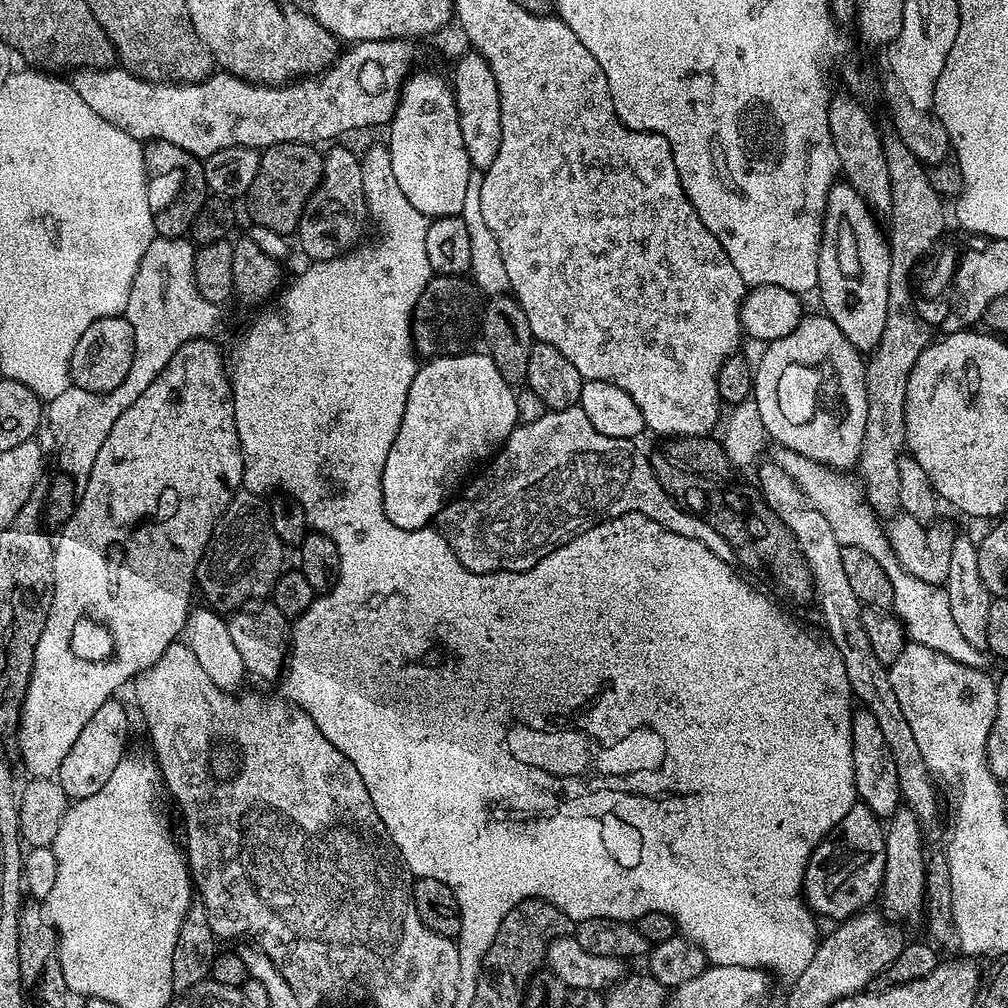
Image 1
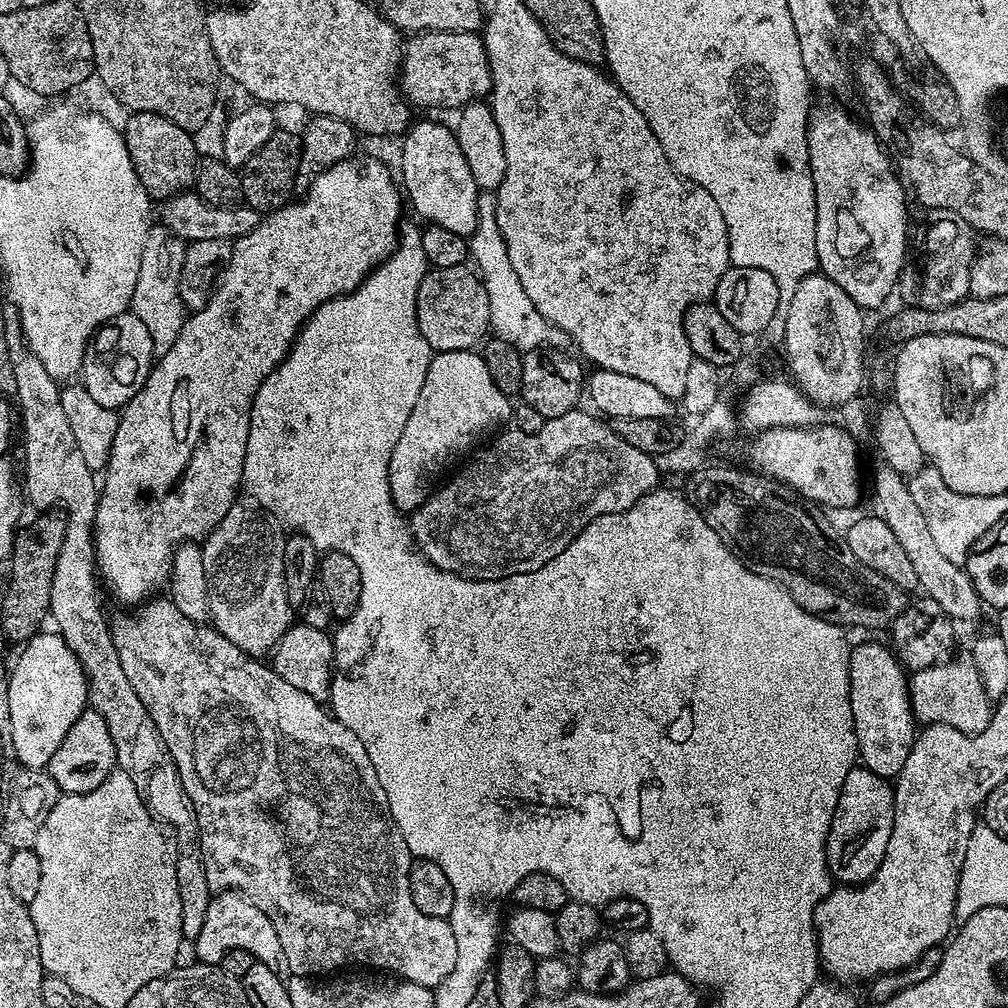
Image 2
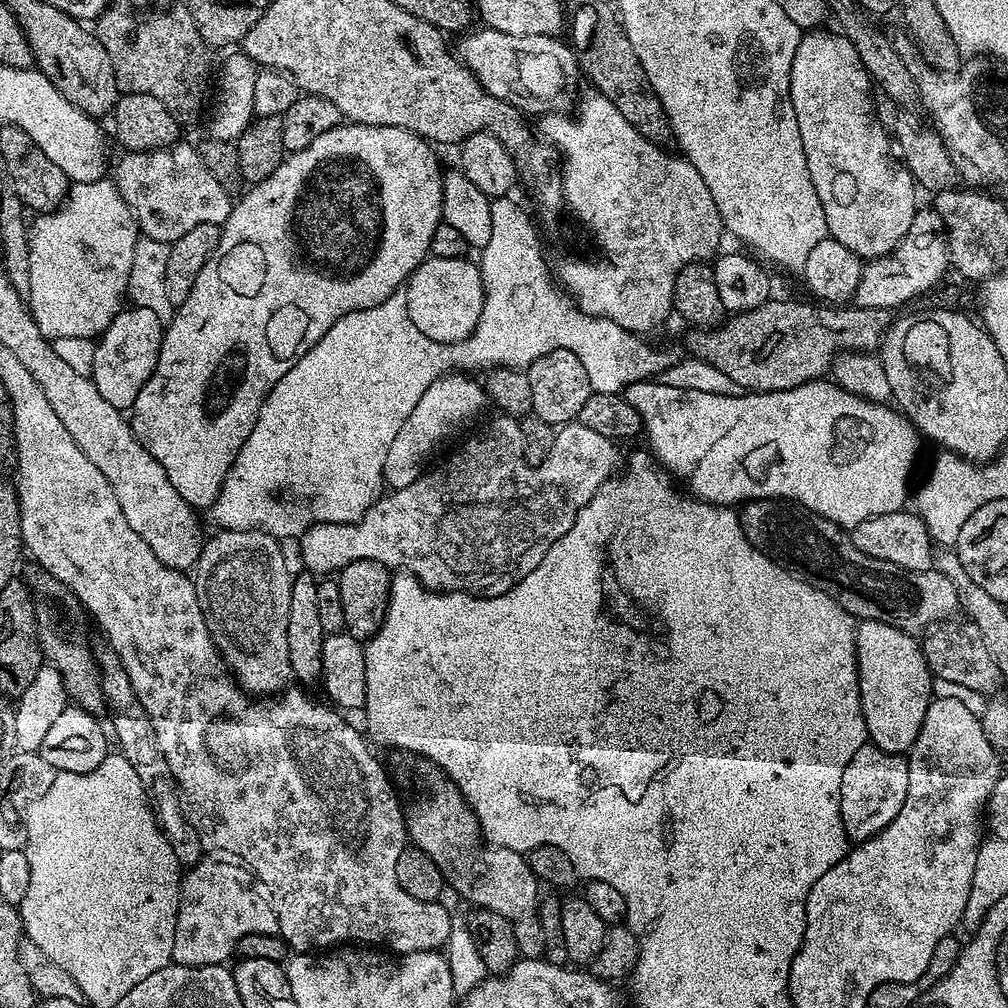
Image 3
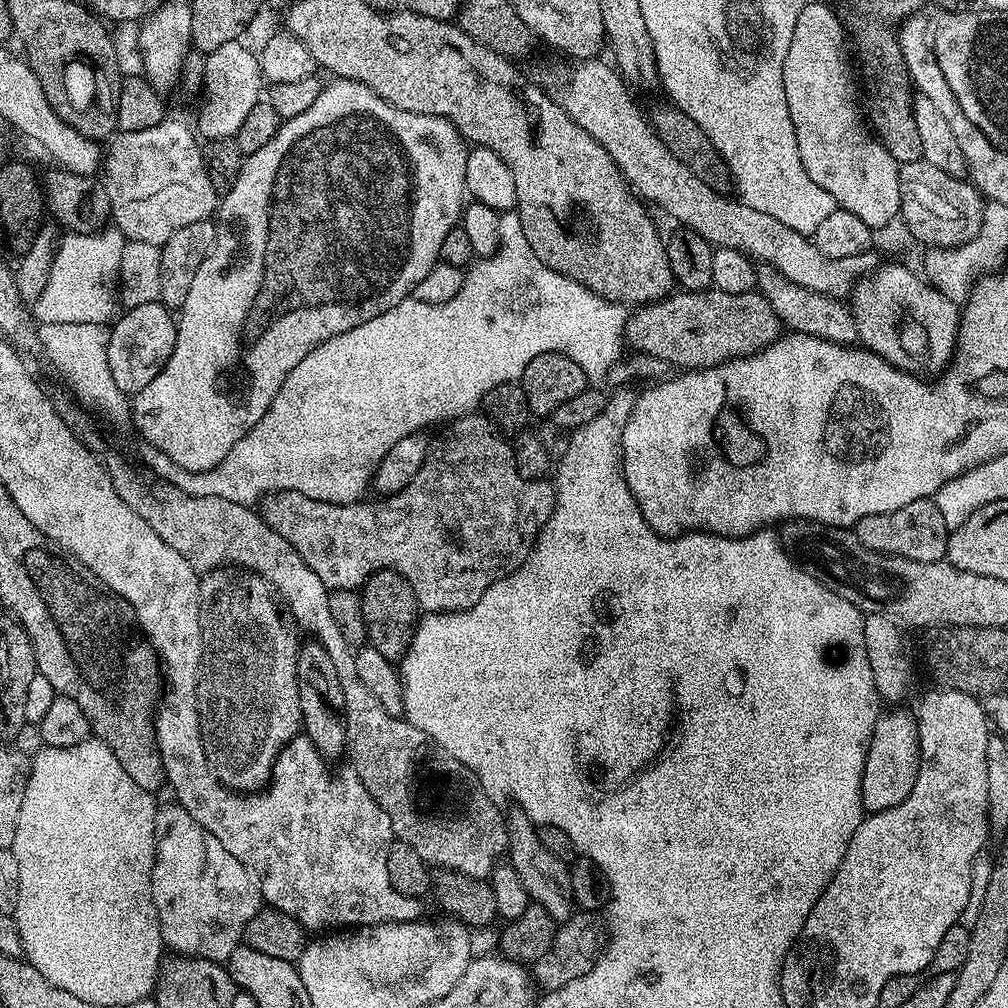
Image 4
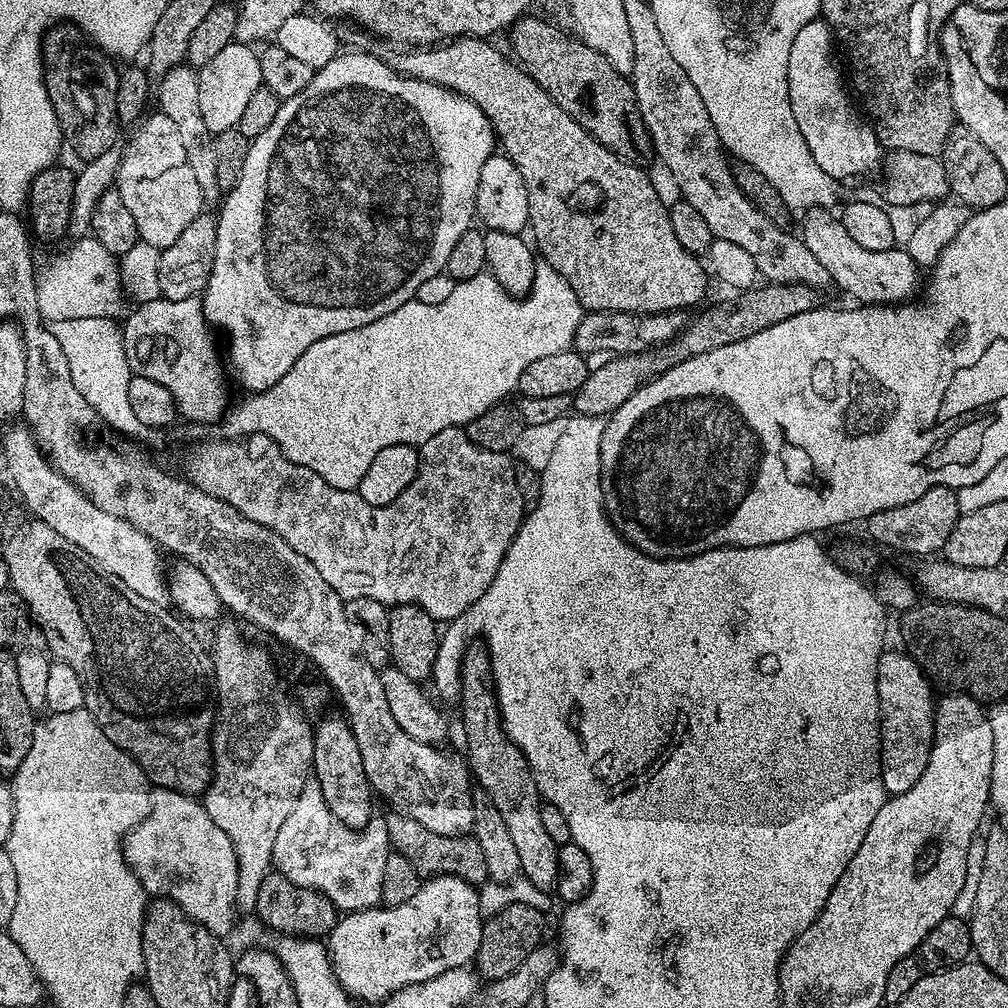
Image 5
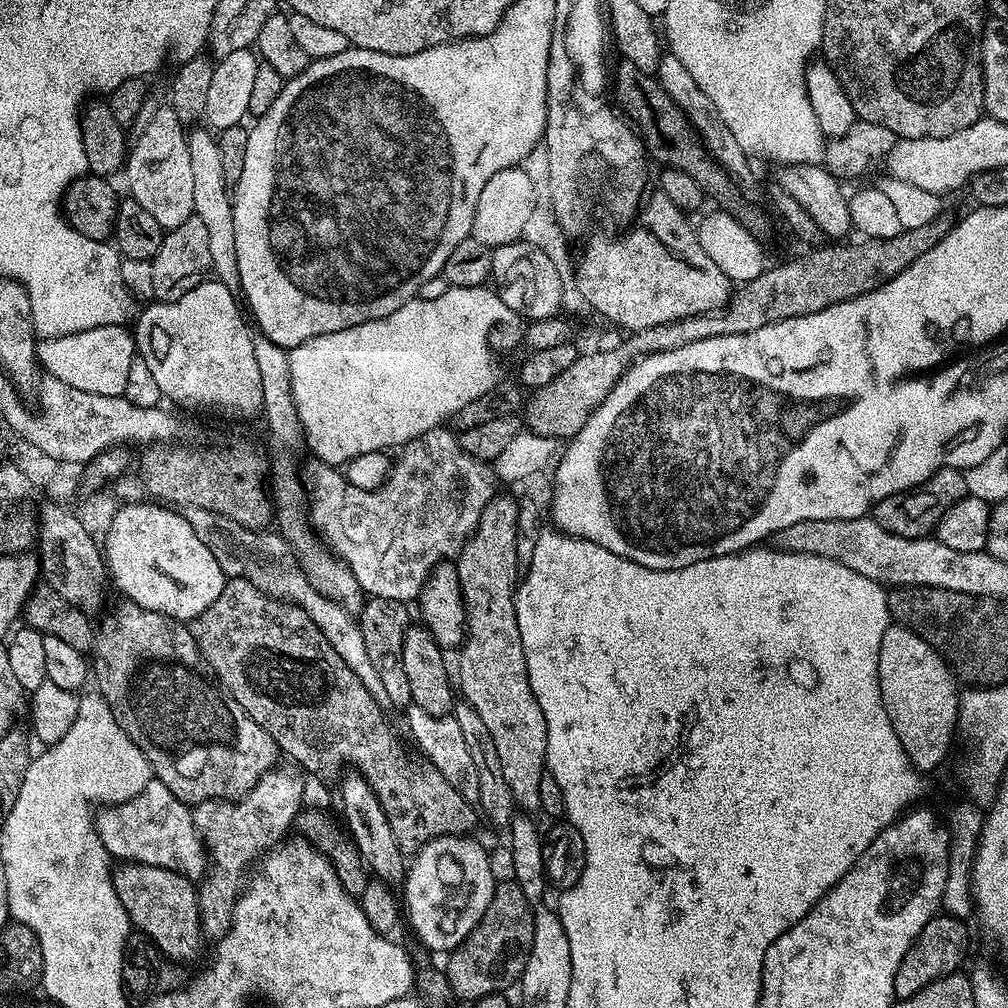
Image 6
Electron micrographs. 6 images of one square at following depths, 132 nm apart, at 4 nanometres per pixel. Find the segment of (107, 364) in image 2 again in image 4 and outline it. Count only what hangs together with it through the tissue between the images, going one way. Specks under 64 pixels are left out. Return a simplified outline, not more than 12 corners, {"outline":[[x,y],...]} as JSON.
{"outline":[[134,306],[108,332],[118,390],[154,382],[176,341],[173,313]]}

